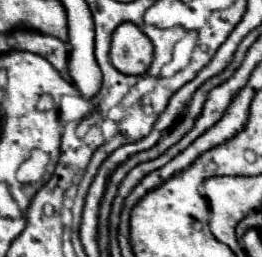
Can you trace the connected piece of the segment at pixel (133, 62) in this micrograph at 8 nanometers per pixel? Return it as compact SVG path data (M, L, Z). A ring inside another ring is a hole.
M121 24L113 32L111 64L129 76L143 76L153 62L153 44L135 24Z

